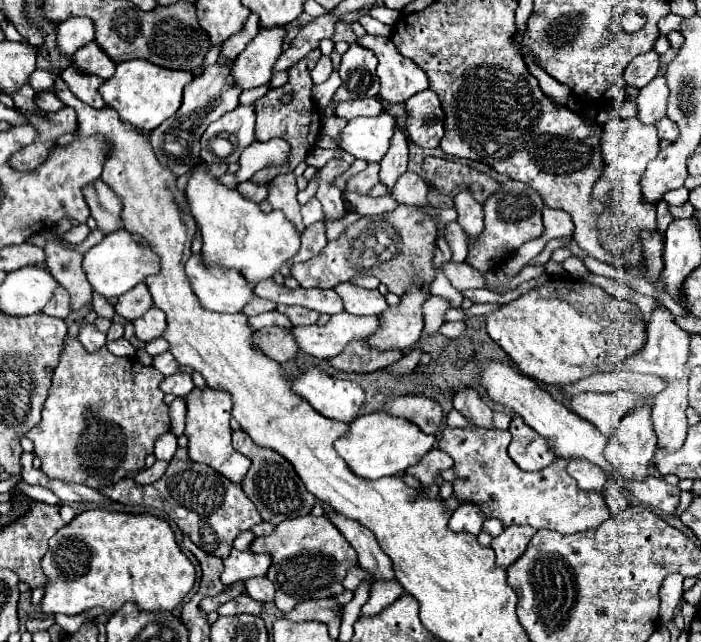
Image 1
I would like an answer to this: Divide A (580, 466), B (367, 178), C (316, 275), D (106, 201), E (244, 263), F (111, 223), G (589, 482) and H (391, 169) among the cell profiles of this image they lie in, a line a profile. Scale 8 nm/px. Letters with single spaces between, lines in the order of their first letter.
A G
B
C
D F
E
H

